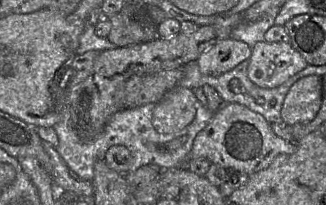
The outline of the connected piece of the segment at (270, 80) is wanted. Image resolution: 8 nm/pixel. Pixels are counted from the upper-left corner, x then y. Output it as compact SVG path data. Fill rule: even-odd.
M256 43L248 59L247 76L261 88L276 88L305 69L308 63L290 43Z

